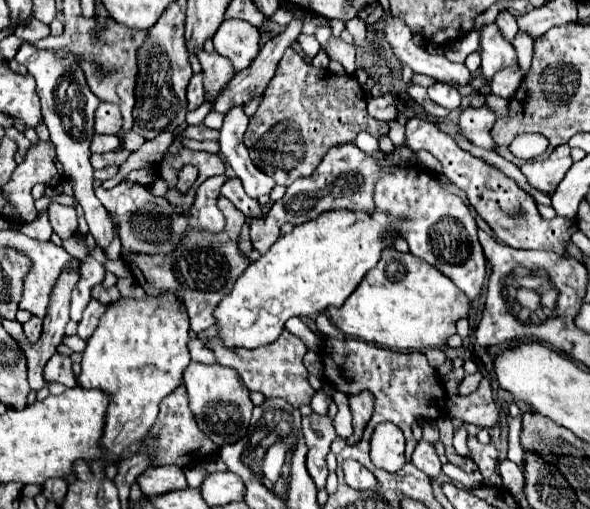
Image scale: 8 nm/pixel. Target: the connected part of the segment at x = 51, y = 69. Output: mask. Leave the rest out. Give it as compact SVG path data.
M24 43L20 51L16 53L16 61L28 67L28 73L36 79L36 91L42 101L42 115L44 123L50 131L50 139L56 147L58 161L62 163L64 177L68 183L72 183L74 197L80 203L84 211L84 219L90 227L90 233L94 235L96 243L104 249L110 245L114 237L114 225L110 221L108 211L102 207L102 203L94 195L94 169L90 165L90 141L94 135L94 111L98 109L100 101L96 95L86 87L86 79L82 75L82 69L78 67L78 61L74 55L54 55L52 51L38 51L30 43Z

